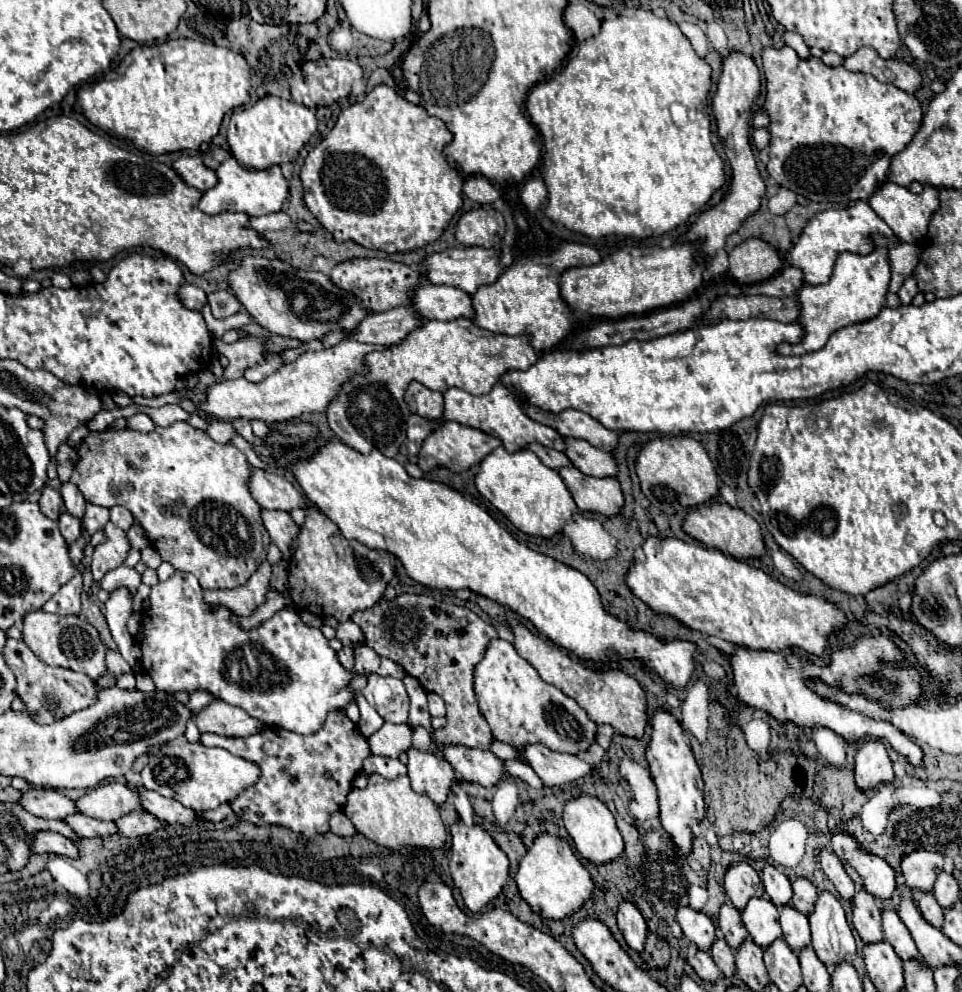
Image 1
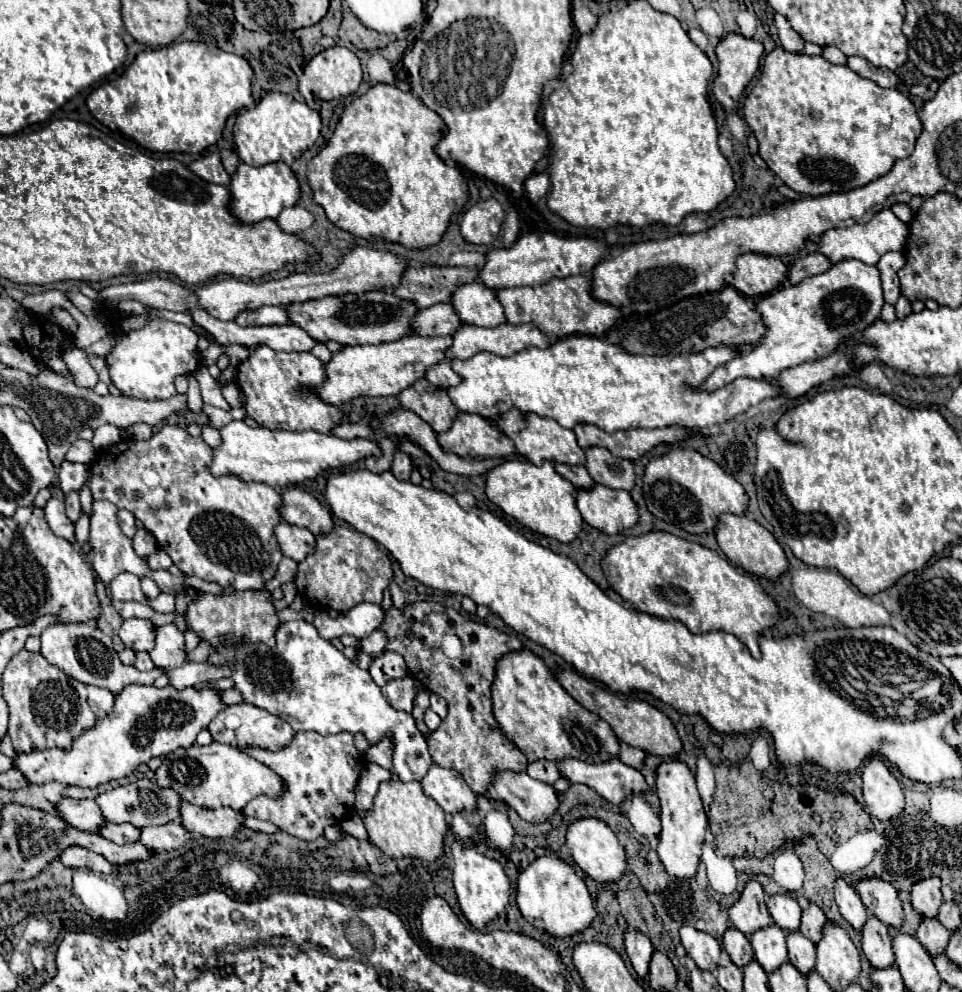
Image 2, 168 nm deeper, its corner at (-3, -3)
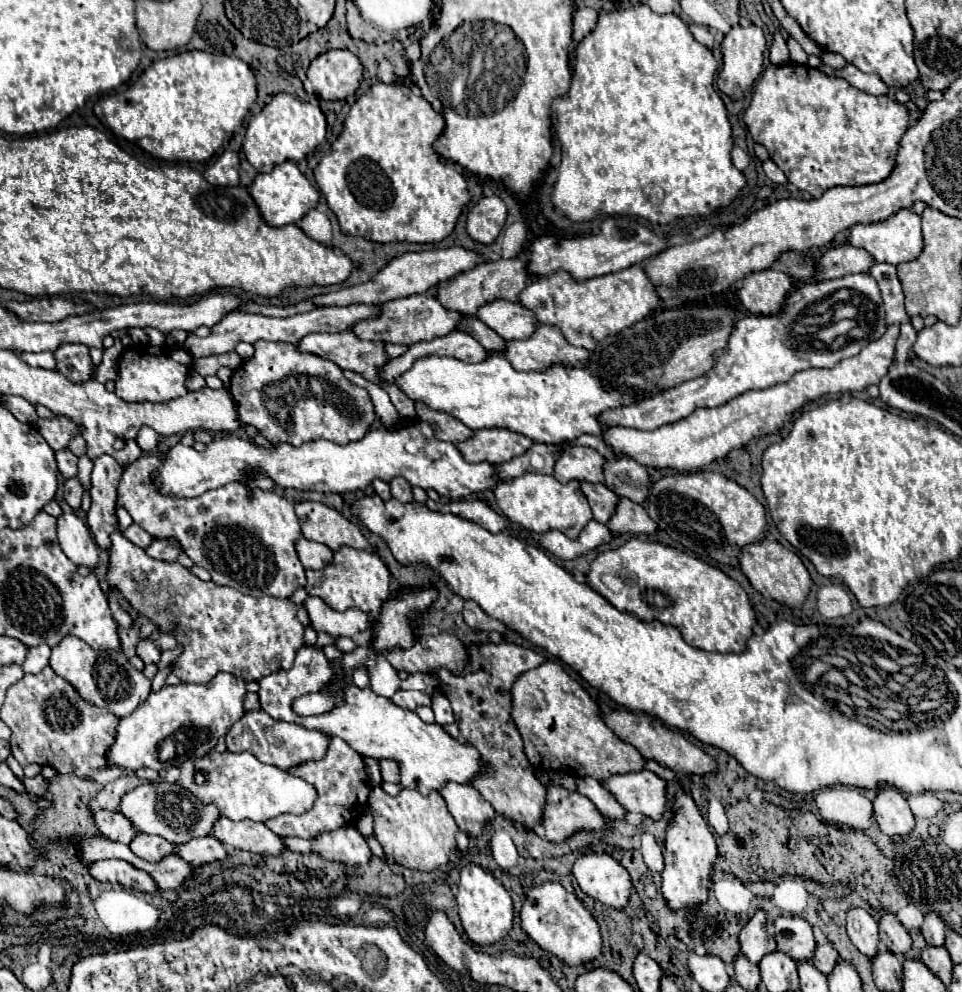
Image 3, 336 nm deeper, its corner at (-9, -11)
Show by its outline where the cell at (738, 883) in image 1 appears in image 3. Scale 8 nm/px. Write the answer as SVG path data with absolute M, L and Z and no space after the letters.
M757 910L755 916L751 918L751 922L741 930L739 944L741 944L743 956L749 958L749 962L753 962L753 964L759 964L759 960L765 954L775 952L775 940L773 940L773 936L769 936L763 910Z

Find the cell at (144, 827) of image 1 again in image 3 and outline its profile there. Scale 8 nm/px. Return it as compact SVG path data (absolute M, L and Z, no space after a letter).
M215 836L193 838L185 844L179 844L175 854L181 856L183 860L191 862L193 866L203 866L203 864L209 864L215 860L225 860L229 856L225 846Z

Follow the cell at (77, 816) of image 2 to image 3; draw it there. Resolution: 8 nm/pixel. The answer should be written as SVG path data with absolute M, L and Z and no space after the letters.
M97 810L95 812L95 822L99 826L99 832L113 840L113 842L123 842L131 844L131 840L139 834L139 830L121 814L121 812L109 812L109 810Z

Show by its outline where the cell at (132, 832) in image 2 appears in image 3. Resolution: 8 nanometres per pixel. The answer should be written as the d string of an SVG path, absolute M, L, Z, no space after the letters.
M139 834L133 842L131 842L131 850L149 860L149 862L159 862L161 858L169 856L175 852L175 844L169 844L167 840L163 840L161 836L151 836L151 834Z

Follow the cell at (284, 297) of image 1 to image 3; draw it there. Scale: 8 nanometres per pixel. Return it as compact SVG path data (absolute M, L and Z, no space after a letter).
M419 294L419 296L407 296L403 300L393 300L383 304L383 314L379 318L363 320L355 324L351 330L363 340L383 340L383 342L411 346L415 342L433 340L453 332L459 320L463 320L461 312L451 312L443 308L443 304L439 304L439 300L435 300L431 294Z

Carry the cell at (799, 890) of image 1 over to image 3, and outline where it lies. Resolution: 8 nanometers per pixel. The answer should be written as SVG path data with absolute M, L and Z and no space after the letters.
M825 942L825 944L817 946L815 956L813 956L813 960L811 960L811 962L815 964L815 968L819 968L819 972L821 972L821 974L829 976L829 974L833 972L833 968L835 968L837 960L839 960L839 954L837 954L837 952L835 952L835 948L831 946L831 942Z

